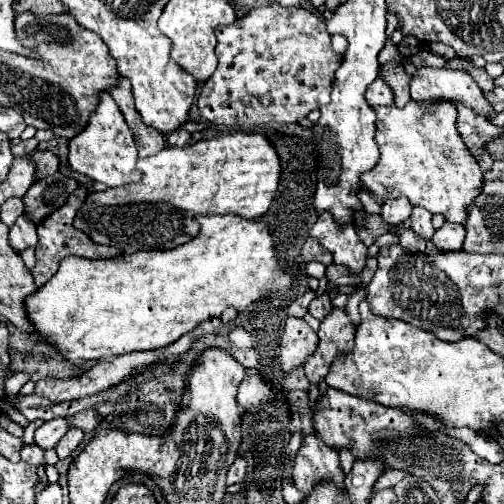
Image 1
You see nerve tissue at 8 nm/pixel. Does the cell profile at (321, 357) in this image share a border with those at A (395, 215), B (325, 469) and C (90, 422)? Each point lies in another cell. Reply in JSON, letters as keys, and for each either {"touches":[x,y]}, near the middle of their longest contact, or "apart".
{"A":"apart","B":"apart","C":"apart"}

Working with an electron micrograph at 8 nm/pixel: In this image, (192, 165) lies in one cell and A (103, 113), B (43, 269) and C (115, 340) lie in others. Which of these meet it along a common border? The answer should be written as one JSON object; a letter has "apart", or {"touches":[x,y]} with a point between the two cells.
{"A":{"touches":[120,185]},"B":{"touches":[87,234]},"C":{"touches":[195,236]}}

